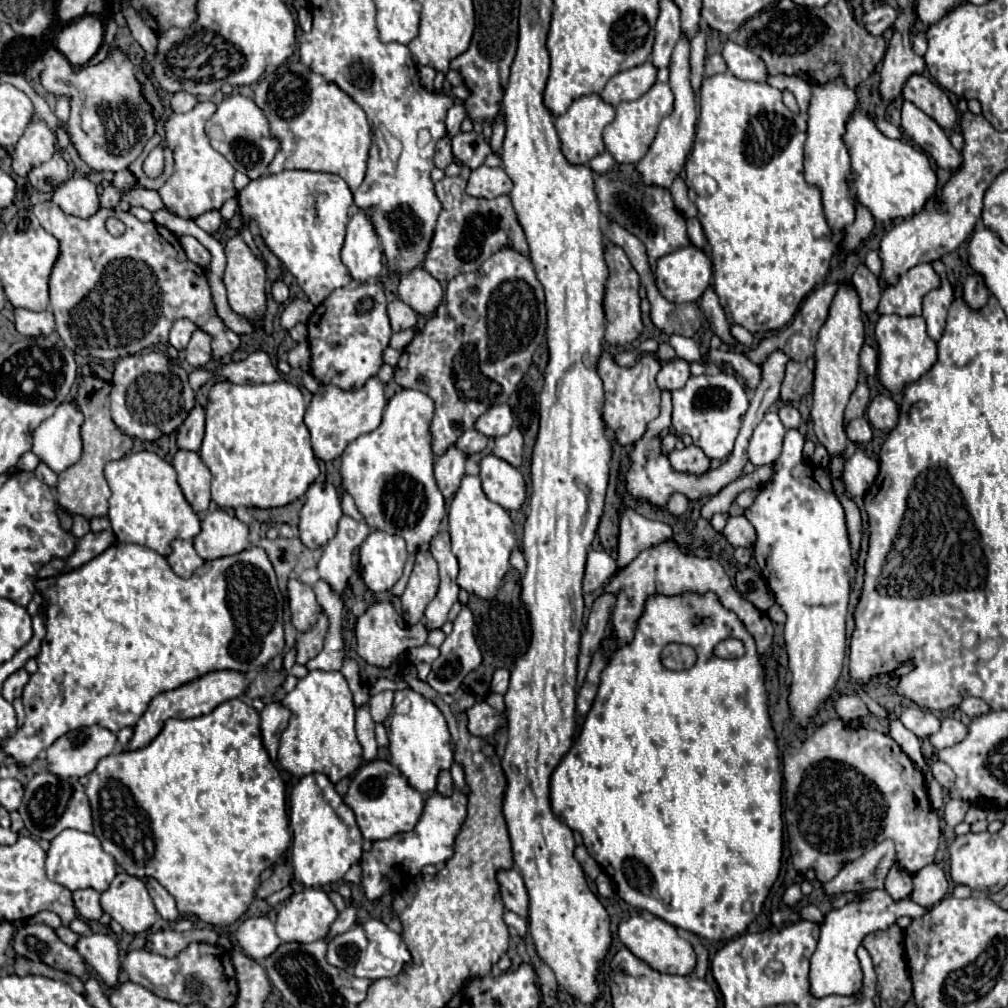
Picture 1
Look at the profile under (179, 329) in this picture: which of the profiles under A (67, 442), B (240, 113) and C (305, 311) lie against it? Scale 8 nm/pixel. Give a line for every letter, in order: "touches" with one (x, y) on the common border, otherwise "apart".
A: apart
B: apart
C: apart

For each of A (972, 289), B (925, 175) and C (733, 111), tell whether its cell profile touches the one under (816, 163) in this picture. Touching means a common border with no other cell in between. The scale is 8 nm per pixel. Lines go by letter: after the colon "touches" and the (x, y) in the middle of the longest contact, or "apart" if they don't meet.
A: apart
B: touches (844, 140)
C: touches (814, 184)

